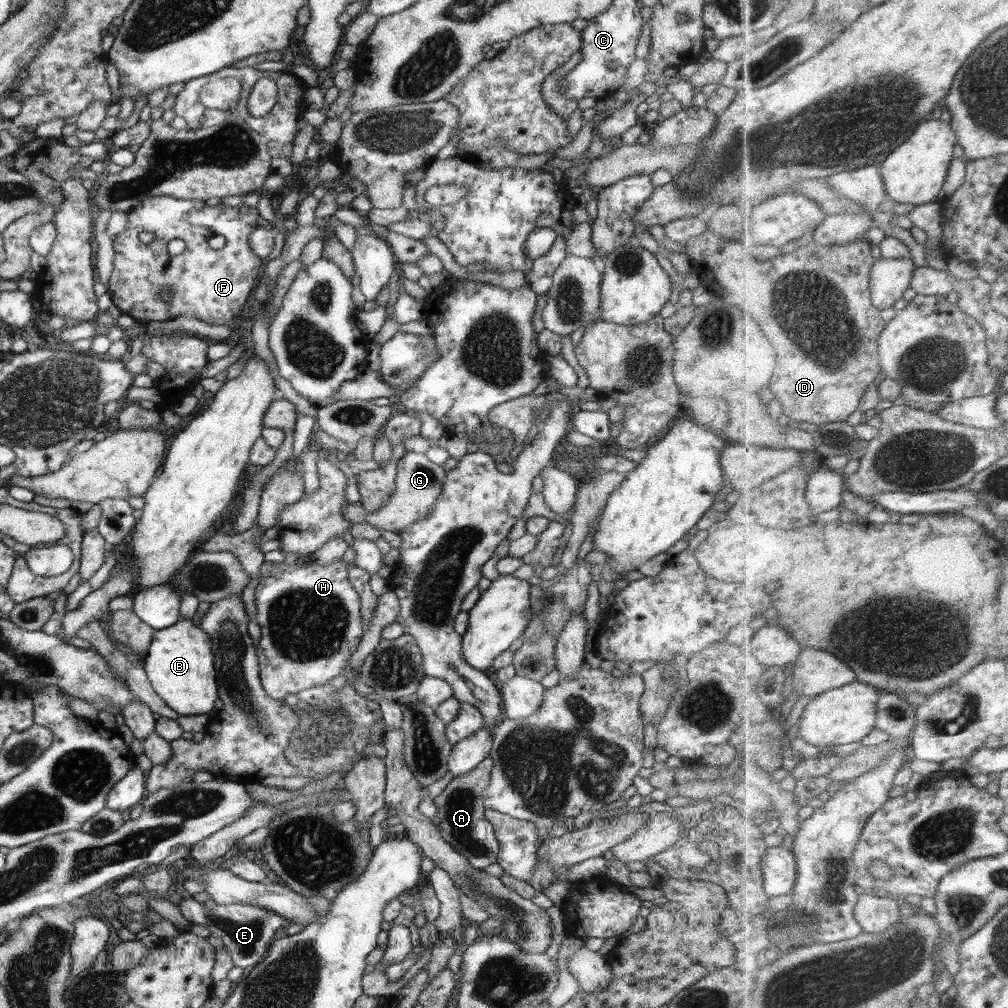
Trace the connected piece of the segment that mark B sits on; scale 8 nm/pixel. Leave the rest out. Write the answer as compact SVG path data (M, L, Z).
M180 619L170 628L155 630L142 667L156 694L179 715L211 714L219 697L212 642L193 620Z

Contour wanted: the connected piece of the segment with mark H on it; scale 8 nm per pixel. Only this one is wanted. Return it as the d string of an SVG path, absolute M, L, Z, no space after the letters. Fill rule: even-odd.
M348 559L326 566L311 561L301 568L292 564L284 569L285 562L271 564L271 574L262 578L255 590L256 615L253 620L261 629L261 640L255 646L261 685L270 697L282 701L288 694L300 694L304 689L326 685L335 676L343 674L346 661L361 642L366 625L360 612L360 594L350 582Z

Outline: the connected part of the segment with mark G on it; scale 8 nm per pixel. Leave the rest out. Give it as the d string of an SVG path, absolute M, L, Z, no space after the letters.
M406 451L398 460L395 490L389 496L386 506L373 514L368 513L365 522L382 531L388 531L390 538L395 539L403 532L403 528L429 516L429 510L441 494L446 471L442 466L430 461L424 453Z

